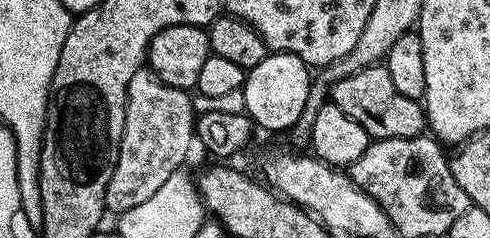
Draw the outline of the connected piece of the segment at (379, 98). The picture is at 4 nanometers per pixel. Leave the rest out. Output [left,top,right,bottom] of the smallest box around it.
[328,65,427,140]

